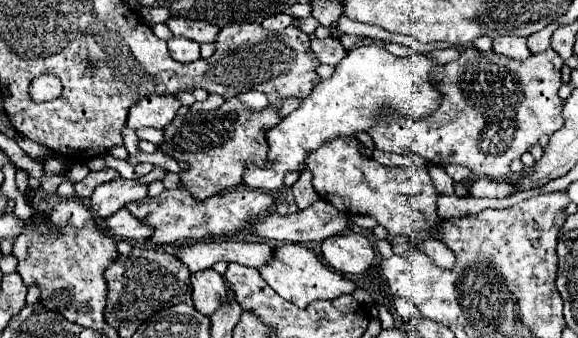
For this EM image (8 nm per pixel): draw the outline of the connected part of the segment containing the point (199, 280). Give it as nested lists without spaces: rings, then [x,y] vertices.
[[[213,268],[191,274],[191,286],[193,286],[193,306],[205,316],[211,316],[215,310],[219,310],[227,298],[225,280]]]

